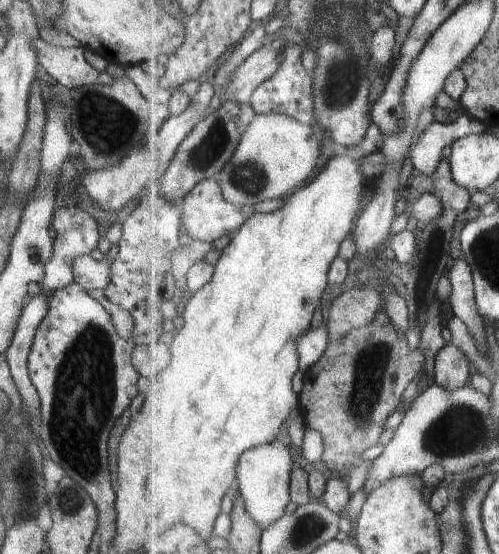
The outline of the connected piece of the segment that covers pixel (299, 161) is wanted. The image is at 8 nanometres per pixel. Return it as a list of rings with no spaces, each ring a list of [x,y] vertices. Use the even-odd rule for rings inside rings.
[[[275,111],[258,113],[243,133],[233,159],[219,177],[225,197],[241,207],[253,207],[269,199],[289,197],[315,173],[322,153],[321,146],[311,125]]]

